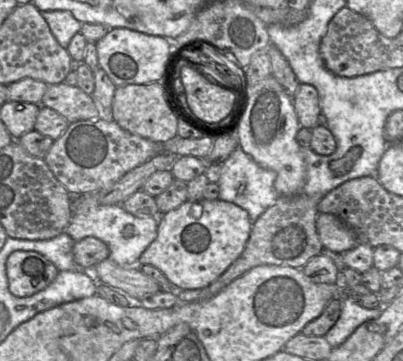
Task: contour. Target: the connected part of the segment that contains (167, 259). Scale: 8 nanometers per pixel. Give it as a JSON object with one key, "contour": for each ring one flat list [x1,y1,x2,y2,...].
{"contour":[[220,199,186,201,158,217,156,239,142,253,138,267,151,265,159,269,178,290,202,290,215,282,242,254,250,237,252,222,241,207]]}

